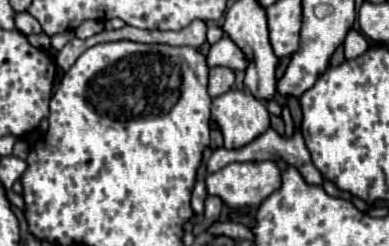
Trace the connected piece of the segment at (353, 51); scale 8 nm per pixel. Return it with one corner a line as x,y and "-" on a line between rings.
355,30
349,32
349,36
345,38
345,58
347,58
347,60
361,56
367,48
369,48
369,46
367,46
365,38
363,38
359,32
355,32

